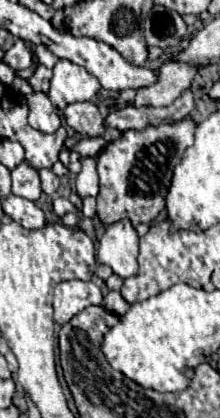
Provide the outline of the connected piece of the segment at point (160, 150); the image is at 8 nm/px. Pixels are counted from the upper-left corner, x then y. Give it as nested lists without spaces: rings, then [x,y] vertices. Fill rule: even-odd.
[[[180,120],[174,124],[148,126],[144,130],[126,130],[122,138],[110,142],[98,156],[100,172],[100,194],[96,214],[104,226],[114,224],[126,216],[136,224],[150,224],[160,218],[166,204],[166,194],[170,188],[174,166],[180,162],[184,150],[194,144],[192,120]],[[106,198],[106,204],[104,204]]]

